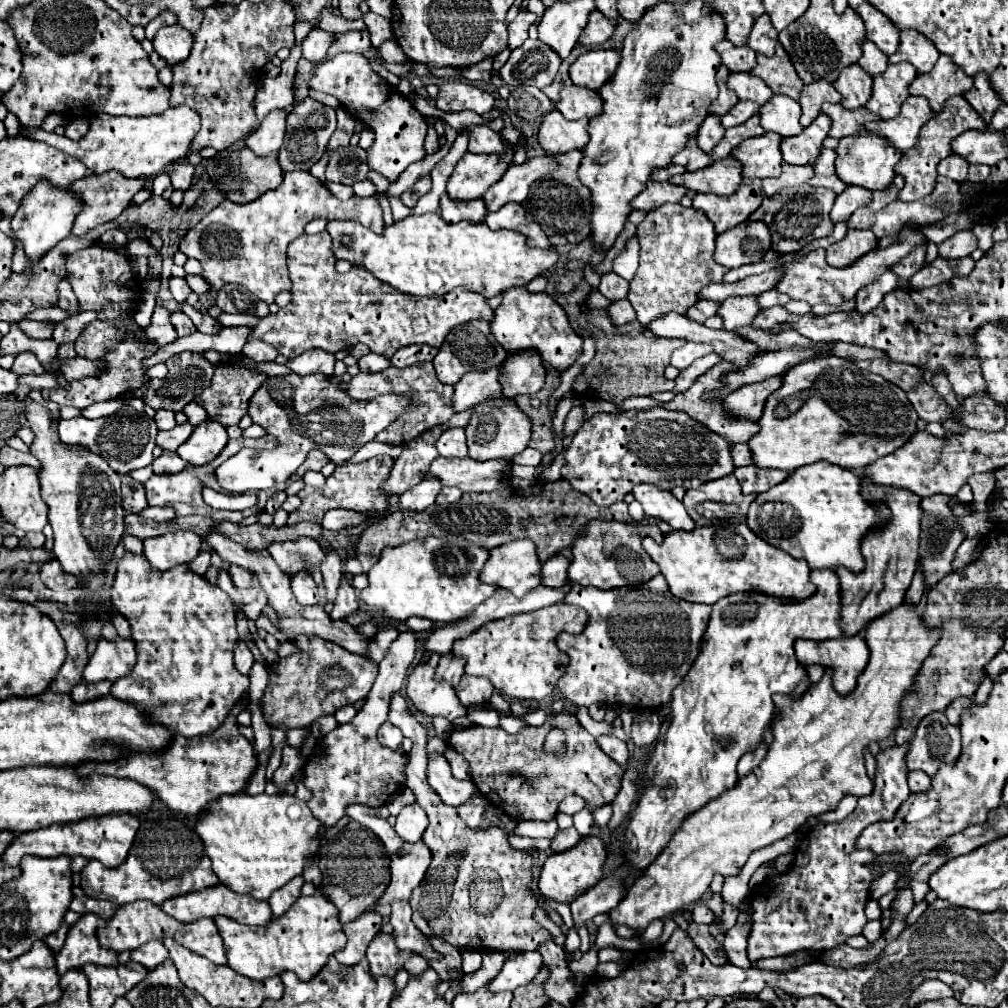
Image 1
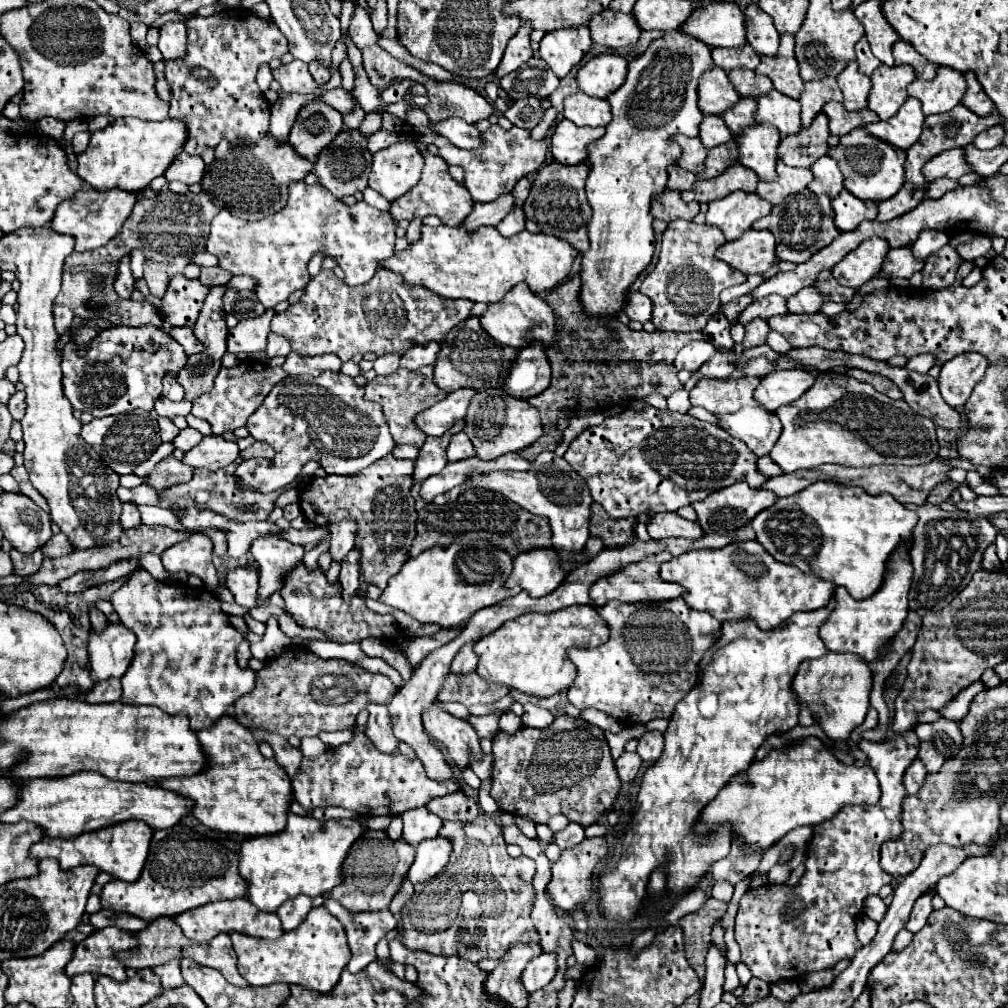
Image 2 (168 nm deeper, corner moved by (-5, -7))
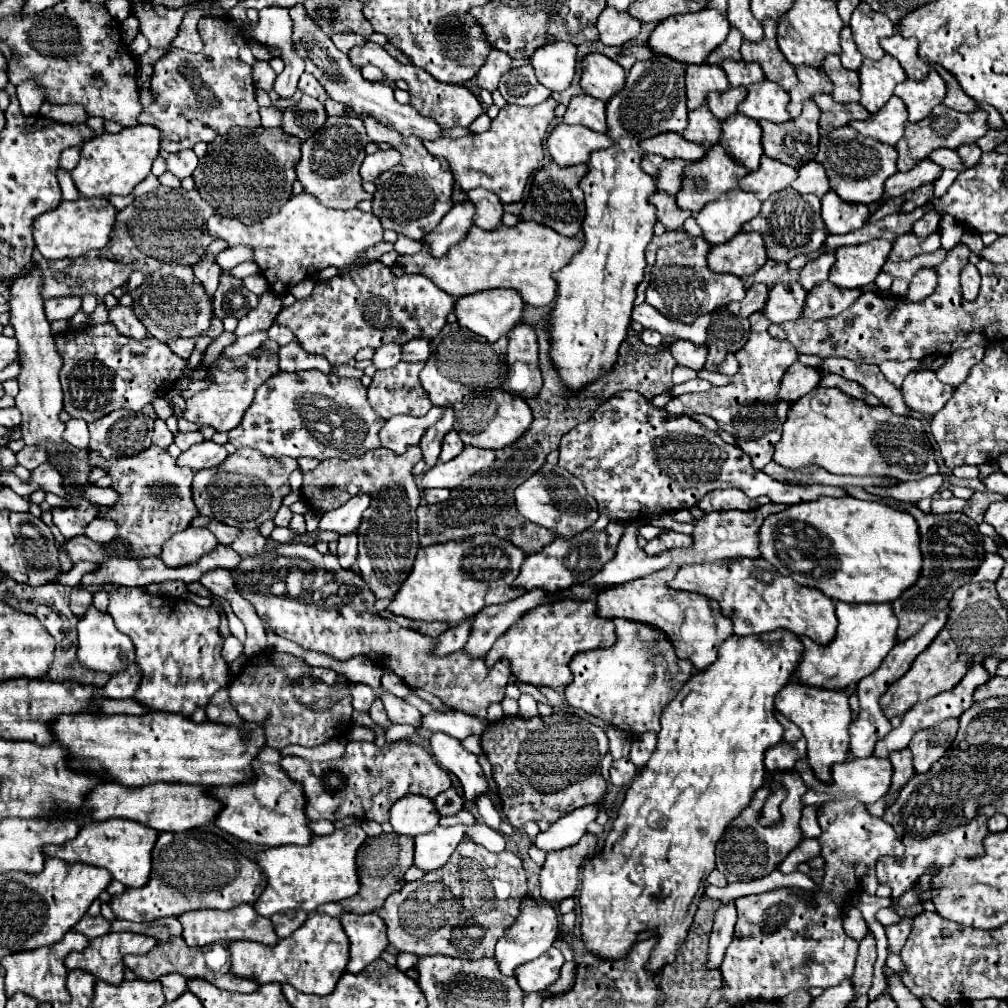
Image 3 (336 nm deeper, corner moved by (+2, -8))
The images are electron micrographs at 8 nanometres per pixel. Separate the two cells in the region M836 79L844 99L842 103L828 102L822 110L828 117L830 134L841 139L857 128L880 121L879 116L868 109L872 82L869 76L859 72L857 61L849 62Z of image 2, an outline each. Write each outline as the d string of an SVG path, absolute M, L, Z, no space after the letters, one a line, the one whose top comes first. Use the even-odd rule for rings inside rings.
M857 61L849 62L843 73L836 77L843 96L845 109L855 112L868 109L868 96L872 88L869 76L861 74Z
M828 102L822 112L828 117L830 134L840 138L851 133L857 128L864 128L867 124L880 121L879 116L873 110L858 110L851 112L840 102Z

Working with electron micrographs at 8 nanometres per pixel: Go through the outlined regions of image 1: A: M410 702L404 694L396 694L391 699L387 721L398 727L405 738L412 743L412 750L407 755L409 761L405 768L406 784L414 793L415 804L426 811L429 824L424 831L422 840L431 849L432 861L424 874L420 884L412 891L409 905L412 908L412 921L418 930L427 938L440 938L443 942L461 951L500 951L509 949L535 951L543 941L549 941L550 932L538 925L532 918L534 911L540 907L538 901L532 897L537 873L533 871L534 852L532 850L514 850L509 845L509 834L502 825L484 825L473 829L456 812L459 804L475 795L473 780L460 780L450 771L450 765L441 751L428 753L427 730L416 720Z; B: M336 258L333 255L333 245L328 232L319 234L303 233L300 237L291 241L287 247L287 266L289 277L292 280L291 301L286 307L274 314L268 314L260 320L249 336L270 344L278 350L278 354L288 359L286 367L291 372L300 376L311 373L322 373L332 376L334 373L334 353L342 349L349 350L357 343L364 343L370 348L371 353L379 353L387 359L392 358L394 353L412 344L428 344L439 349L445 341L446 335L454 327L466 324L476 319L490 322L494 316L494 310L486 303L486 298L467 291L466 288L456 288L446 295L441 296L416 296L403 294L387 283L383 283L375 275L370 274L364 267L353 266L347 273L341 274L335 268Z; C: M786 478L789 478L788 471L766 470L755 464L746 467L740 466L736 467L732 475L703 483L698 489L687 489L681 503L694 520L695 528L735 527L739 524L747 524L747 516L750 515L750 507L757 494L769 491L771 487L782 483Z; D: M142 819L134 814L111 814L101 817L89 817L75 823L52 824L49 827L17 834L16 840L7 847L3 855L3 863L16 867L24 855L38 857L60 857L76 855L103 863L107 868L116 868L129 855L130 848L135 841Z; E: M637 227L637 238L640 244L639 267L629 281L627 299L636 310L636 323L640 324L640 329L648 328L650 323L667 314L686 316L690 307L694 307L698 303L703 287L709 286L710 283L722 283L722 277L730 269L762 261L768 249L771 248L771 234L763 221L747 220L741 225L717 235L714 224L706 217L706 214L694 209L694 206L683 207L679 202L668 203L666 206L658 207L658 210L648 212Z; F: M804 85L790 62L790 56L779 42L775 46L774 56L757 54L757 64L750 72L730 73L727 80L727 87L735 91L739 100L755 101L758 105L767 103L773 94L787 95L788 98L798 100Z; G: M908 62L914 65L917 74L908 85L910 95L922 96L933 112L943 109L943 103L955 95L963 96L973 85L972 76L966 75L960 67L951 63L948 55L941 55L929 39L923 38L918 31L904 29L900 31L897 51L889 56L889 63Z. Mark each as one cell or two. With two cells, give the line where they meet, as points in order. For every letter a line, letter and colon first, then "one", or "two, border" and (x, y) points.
A: two, border (428, 753), (425, 766), (426, 782), (447, 804), (455, 808)
B: two, border (333, 354), (322, 348), (310, 348), (288, 359)
C: two, border (734, 474), (740, 489), (745, 493), (753, 493), (755, 495)
D: one
E: two, border (717, 235), (714, 240), (713, 258), (729, 269)
F: two, border (749, 72), (758, 76), (773, 93)
G: two, border (940, 54), (929, 71), (917, 74)

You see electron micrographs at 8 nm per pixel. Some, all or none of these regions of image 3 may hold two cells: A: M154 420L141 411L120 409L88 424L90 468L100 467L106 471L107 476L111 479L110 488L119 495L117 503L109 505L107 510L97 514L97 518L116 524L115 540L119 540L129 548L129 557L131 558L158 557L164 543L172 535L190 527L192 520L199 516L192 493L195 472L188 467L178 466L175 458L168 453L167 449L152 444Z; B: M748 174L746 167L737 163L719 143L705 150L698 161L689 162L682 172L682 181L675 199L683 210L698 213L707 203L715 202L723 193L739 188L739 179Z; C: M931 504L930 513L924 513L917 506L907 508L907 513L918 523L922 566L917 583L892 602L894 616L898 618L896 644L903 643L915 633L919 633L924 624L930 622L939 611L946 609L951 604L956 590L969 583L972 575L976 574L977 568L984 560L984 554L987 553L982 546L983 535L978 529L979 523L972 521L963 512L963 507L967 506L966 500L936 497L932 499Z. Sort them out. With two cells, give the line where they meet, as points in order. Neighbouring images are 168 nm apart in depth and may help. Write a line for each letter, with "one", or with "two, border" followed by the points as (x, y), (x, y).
A: two, border (152, 445), (150, 444), (130, 456), (108, 458), (101, 456), (95, 449), (89, 449)
B: one
C: two, border (930, 512), (946, 512), (962, 512)

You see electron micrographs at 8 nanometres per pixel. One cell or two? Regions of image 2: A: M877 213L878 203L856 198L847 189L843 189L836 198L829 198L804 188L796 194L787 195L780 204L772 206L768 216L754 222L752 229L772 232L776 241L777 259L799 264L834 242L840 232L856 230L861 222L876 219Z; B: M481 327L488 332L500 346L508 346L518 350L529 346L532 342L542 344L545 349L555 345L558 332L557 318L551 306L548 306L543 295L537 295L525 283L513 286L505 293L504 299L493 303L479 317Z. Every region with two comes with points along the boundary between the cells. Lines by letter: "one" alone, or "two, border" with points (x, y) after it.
A: two, border (832, 198), (830, 206), (832, 208), (834, 225), (840, 231)
B: one

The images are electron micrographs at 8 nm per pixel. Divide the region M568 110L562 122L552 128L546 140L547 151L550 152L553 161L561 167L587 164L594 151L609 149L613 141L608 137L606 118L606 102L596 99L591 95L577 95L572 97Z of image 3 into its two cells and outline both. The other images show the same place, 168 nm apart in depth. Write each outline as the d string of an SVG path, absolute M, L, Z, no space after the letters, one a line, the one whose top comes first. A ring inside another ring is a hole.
M577 95L572 97L568 110L562 119L568 125L588 127L597 133L607 133L609 127L606 118L606 102L591 95Z
M563 122L551 129L546 140L547 151L561 167L587 164L594 151L609 149L612 144L607 133Z

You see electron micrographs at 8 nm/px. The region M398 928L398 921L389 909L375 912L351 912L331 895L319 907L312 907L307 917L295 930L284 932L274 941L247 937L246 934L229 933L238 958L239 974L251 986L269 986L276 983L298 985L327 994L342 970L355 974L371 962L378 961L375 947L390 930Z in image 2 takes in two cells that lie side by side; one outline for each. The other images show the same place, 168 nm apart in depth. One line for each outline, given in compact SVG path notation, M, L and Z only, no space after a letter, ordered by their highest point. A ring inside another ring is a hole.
M331 895L325 899L325 908L341 922L346 932L346 938L351 961L346 969L355 974L366 968L371 962L378 961L375 947L390 930L398 928L398 921L389 909L375 912L351 912Z
M324 905L312 907L301 925L274 941L236 932L229 933L229 937L238 958L239 974L248 985L257 987L286 983L327 994L340 980L342 970L352 957L343 924Z

